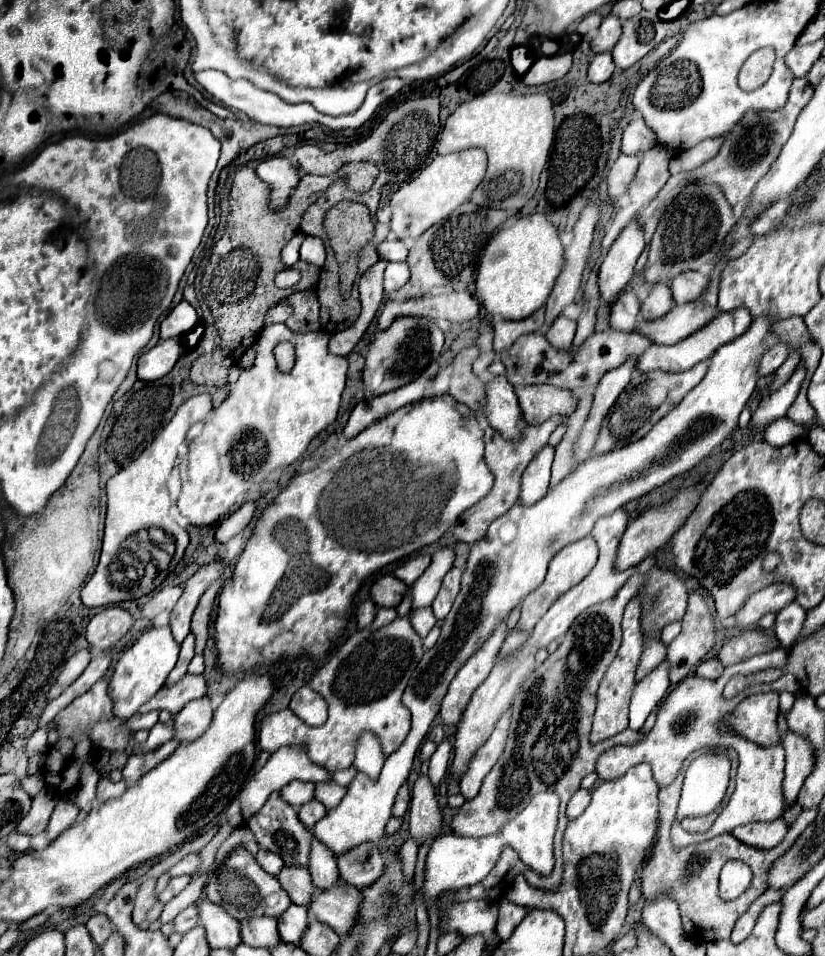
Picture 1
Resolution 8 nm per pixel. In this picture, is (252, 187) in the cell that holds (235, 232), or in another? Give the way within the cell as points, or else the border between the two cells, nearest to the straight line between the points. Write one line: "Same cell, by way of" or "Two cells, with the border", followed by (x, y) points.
Same cell, by way of (244, 211)

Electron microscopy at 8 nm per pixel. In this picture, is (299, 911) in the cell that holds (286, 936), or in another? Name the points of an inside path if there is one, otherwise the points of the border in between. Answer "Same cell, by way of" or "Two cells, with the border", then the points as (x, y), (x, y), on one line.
Same cell, by way of (291, 924)

